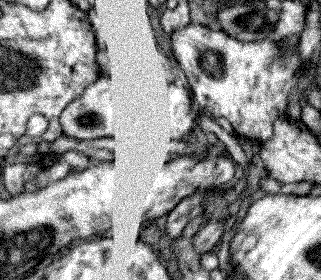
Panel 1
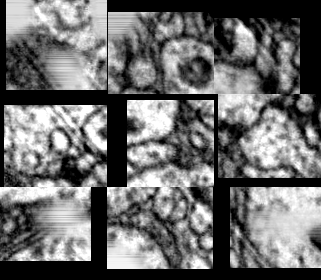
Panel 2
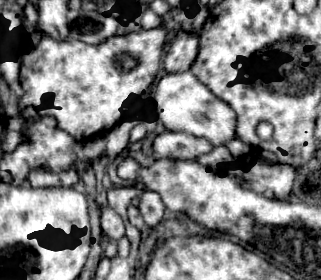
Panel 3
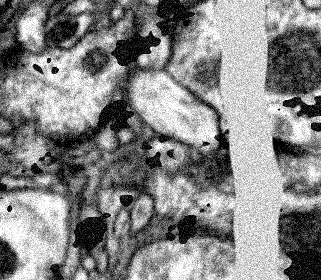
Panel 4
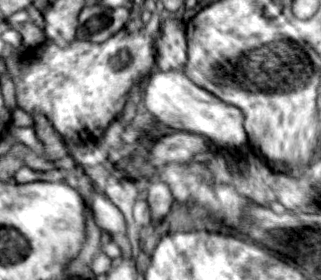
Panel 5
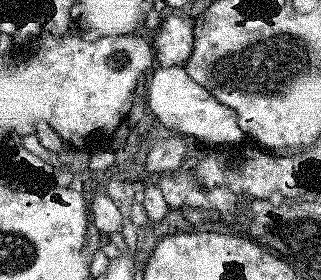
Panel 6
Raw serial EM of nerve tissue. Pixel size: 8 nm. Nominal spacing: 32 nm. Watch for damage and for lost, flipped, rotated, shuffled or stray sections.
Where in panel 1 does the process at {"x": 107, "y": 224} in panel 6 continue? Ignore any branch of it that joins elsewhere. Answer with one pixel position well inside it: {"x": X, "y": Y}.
{"x": 207, "y": 235}

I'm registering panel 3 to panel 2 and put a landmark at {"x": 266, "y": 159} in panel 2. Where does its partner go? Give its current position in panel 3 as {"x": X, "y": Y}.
{"x": 56, "y": 164}

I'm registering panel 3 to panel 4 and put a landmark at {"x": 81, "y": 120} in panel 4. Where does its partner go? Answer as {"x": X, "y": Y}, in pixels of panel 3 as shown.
{"x": 100, "y": 118}

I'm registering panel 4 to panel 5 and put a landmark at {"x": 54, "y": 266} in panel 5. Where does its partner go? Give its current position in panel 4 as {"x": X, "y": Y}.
{"x": 39, "y": 279}

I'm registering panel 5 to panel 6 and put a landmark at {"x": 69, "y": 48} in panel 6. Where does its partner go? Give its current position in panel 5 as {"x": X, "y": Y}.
{"x": 74, "y": 51}

